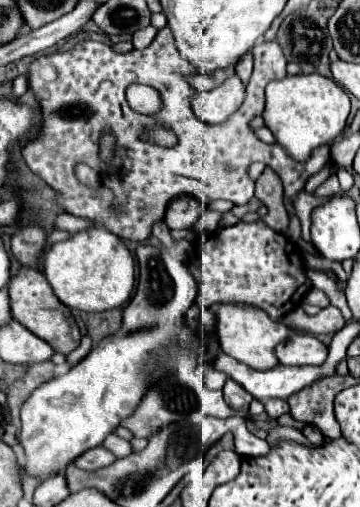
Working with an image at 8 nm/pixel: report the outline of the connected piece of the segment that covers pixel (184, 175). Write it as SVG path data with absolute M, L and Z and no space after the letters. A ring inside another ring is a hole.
M168 26L158 32L148 48L130 50L126 54L118 54L102 42L78 42L72 50L40 56L28 66L28 88L38 100L42 128L38 136L22 148L22 158L28 168L58 194L56 204L64 212L86 218L130 242L148 240L152 226L164 218L168 202L180 194L192 194L204 204L220 198L246 204L254 196L254 182L248 176L252 162L270 166L284 184L284 196L294 200L298 192L304 190L306 180L328 162L330 146L318 146L306 162L294 162L280 144L262 142L250 128L252 118L264 112L266 84L286 78L286 64L278 42L256 44L254 72L244 104L224 124L210 126L200 122L190 110L190 98L196 90L186 82L184 72L194 70L194 66L180 58ZM130 84L146 84L158 90L162 110L152 116L134 112L124 96ZM154 124L168 124L178 136L178 144L174 148L160 148L142 142L138 138L142 128ZM102 134L114 136L110 162L100 158ZM74 162L90 162L90 168L102 176L102 186L98 186L98 190L82 186L82 182L74 178ZM198 178L204 178L204 184Z

